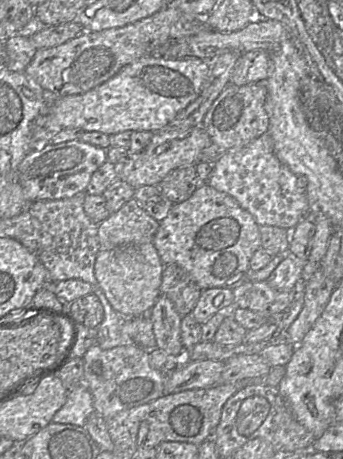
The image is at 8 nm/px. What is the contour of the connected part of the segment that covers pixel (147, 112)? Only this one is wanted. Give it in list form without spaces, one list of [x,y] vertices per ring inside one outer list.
[[[141,58],[86,93],[61,97],[60,119],[48,116],[48,113],[38,116],[30,126],[29,151],[50,143],[57,133],[65,129],[106,135],[161,131],[199,96],[208,73],[209,62],[198,58]]]

